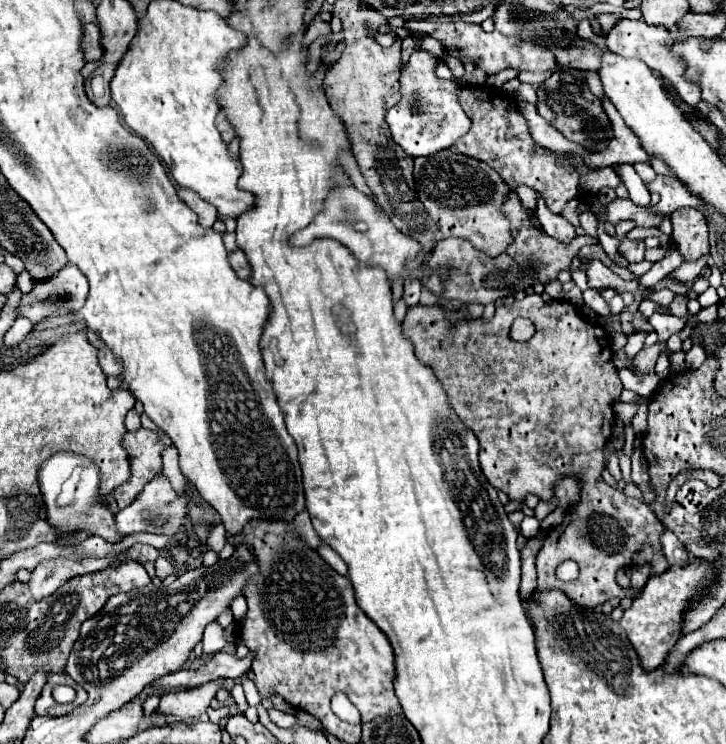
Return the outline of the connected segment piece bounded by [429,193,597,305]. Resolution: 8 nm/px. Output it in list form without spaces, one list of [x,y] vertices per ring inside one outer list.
[[[509,193],[509,199],[503,203],[503,213],[511,221],[511,233],[513,233],[513,243],[505,249],[505,253],[497,257],[489,257],[483,253],[477,253],[477,249],[463,239],[449,237],[443,239],[435,245],[429,265],[451,265],[451,275],[445,285],[445,299],[455,299],[461,303],[495,303],[515,291],[527,291],[533,287],[535,281],[549,283],[555,281],[559,271],[567,271],[571,261],[577,257],[579,249],[585,245],[595,245],[597,239],[591,235],[577,235],[569,243],[561,243],[553,237],[549,237],[543,229],[541,223],[537,221],[537,215],[525,209],[515,193]]]

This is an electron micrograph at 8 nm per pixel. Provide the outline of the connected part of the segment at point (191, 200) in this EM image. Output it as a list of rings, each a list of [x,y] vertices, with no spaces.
[[[179,189],[179,197],[183,203],[187,203],[197,215],[199,215],[199,223],[203,227],[211,227],[217,219],[217,209],[213,205],[209,205],[207,201],[203,201],[199,195],[195,195],[193,191],[185,191],[185,189]]]

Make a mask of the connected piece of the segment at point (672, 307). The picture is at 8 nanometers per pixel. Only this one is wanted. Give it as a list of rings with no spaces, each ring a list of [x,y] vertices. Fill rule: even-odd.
[[[677,295],[677,297],[675,297],[667,307],[663,307],[663,309],[669,309],[671,315],[681,317],[681,319],[687,321],[687,325],[691,325],[693,315],[689,315],[689,311],[687,311],[687,301],[689,301],[689,297],[685,297],[685,295]]]

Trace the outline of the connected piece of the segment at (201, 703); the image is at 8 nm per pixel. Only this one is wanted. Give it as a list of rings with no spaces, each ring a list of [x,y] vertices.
[[[217,679],[211,683],[205,683],[201,687],[189,689],[189,691],[177,691],[177,693],[165,693],[159,703],[161,713],[171,713],[181,719],[197,719],[205,713],[209,707],[209,701],[215,697],[215,693],[225,685],[225,679]]]

